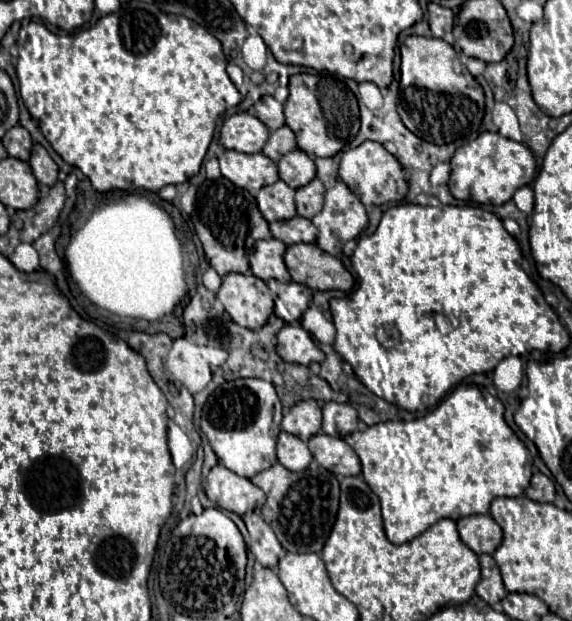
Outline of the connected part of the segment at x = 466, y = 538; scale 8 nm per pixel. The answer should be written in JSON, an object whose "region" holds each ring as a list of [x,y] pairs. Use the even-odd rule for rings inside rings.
{"region":[[[467,516],[457,520],[457,530],[461,540],[475,552],[475,554],[493,554],[493,550],[501,544],[501,528],[489,516]]]}

